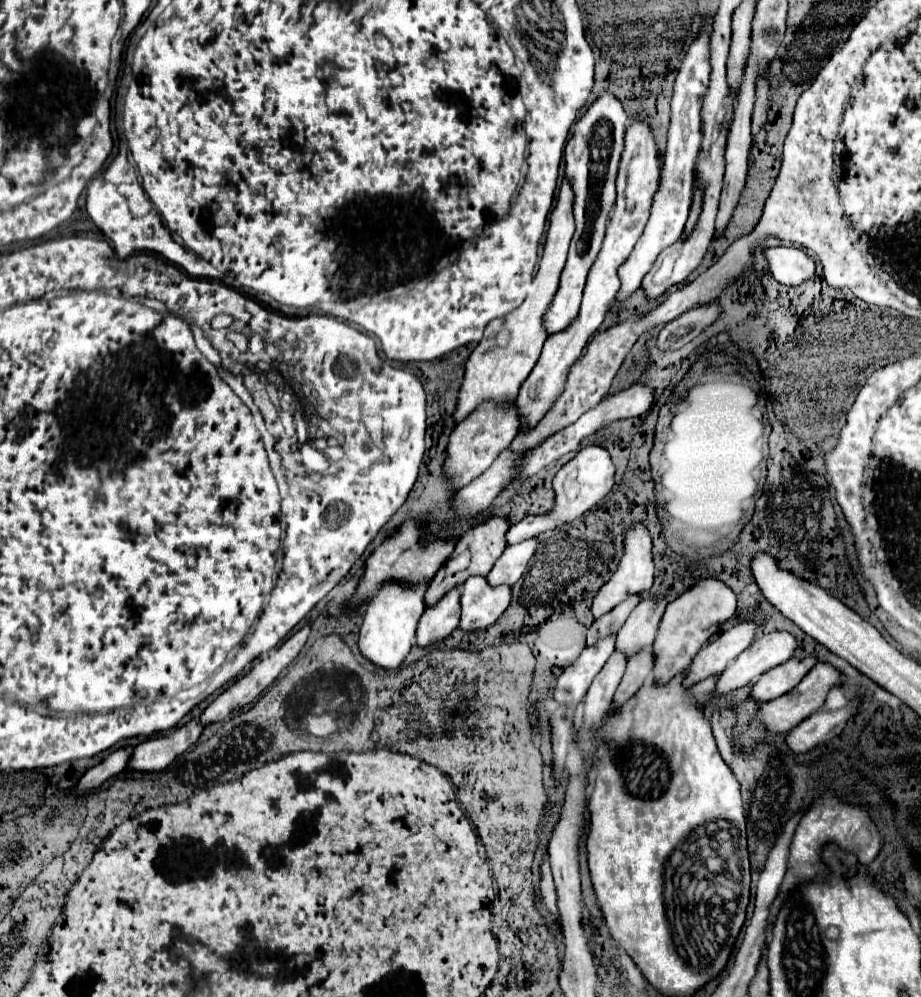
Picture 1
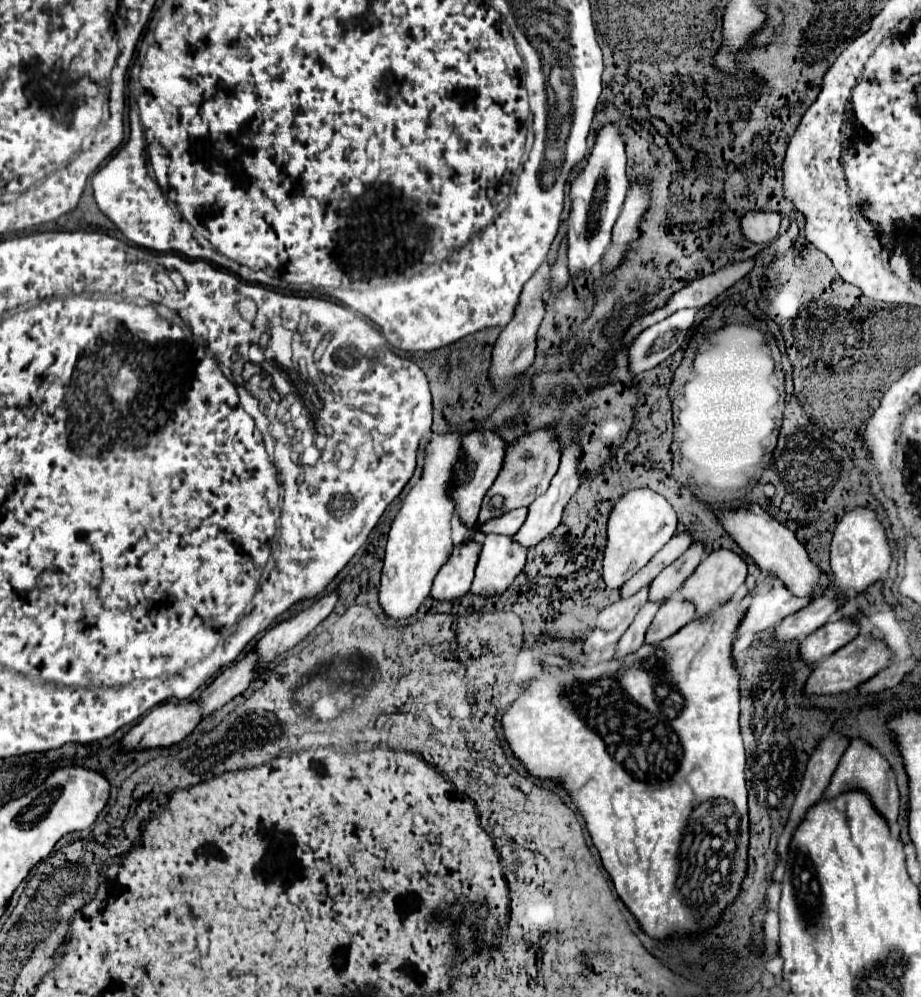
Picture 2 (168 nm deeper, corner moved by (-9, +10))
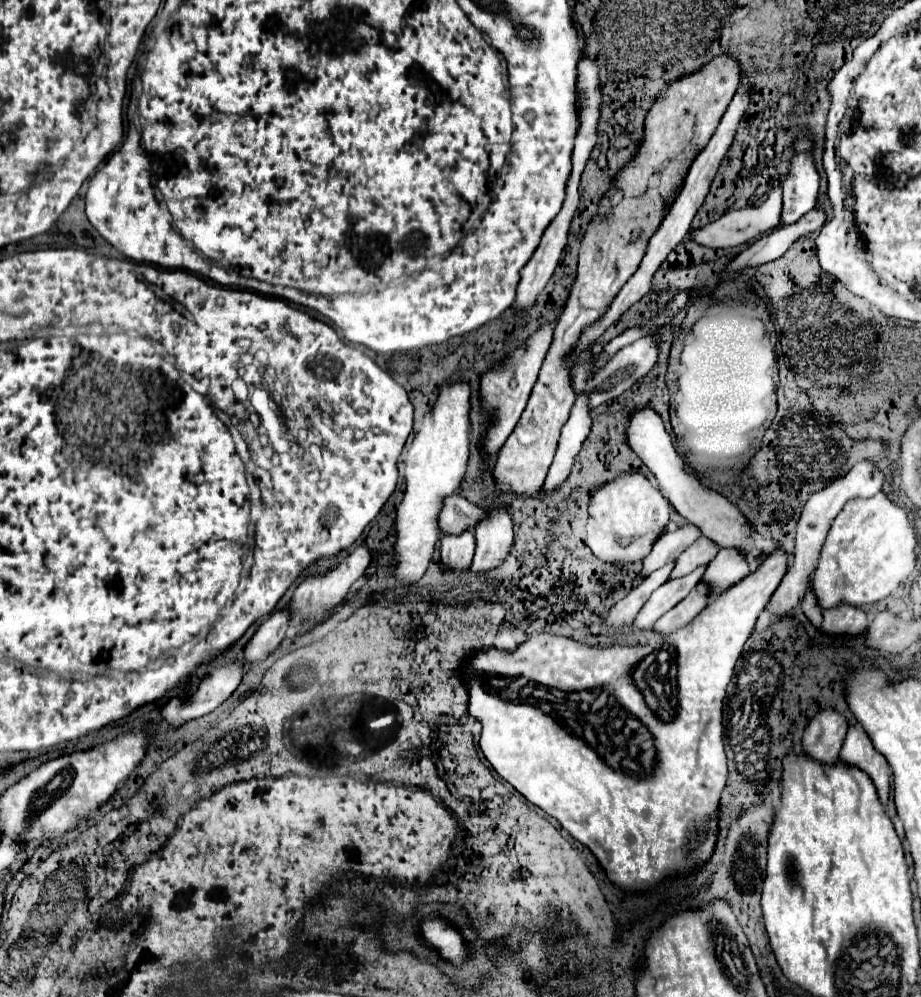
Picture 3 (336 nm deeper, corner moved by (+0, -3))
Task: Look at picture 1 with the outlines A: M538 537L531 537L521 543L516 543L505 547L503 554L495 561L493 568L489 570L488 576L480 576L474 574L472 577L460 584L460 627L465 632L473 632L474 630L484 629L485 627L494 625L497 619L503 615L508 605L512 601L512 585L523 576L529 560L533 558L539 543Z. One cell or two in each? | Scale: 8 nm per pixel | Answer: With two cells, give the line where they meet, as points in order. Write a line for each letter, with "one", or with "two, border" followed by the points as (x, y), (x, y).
A: two, border (488, 576), (487, 580), (492, 585), (505, 583), (511, 586)

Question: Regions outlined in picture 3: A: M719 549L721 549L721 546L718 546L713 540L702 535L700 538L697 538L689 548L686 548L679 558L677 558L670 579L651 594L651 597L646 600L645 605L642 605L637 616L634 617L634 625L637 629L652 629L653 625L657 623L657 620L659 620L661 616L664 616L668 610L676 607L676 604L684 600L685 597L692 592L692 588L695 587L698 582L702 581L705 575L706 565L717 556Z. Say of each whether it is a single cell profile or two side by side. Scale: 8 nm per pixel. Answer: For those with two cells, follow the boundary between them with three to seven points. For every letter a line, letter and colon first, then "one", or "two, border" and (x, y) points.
A: two, border (705, 566), (700, 565), (684, 575), (675, 576), (670, 579)

